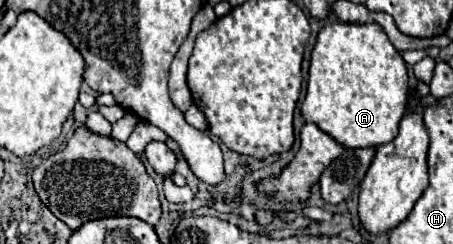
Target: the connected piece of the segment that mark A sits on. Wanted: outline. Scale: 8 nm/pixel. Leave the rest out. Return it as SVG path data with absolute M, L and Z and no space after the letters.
M336 22L318 32L308 72L308 92L300 110L306 122L314 122L346 148L372 148L388 144L398 136L398 124L406 110L408 70L400 52L388 40L380 24L350 24Z

